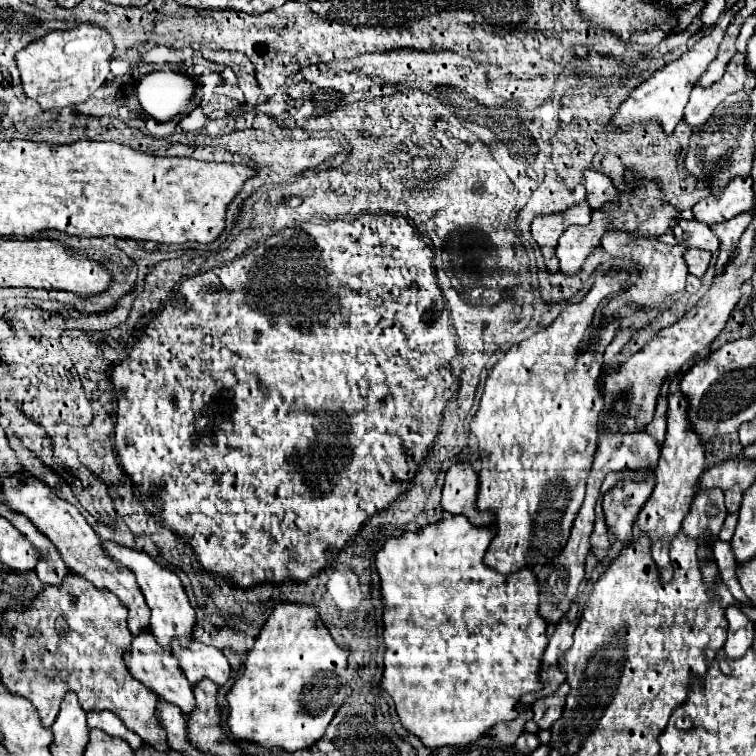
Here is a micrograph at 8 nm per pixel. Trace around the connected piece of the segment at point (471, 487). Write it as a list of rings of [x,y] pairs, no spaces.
[[[454,463],[446,473],[442,491],[442,507],[452,515],[466,515],[472,525],[484,527],[494,523],[492,511],[476,511],[478,471],[470,463]]]

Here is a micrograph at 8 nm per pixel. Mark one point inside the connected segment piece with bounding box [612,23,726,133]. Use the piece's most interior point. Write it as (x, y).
(662, 97)

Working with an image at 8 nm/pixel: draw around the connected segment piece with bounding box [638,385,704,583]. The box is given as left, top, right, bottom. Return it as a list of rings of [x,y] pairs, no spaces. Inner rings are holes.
[[[672,385],[668,401],[670,401],[670,409],[668,409],[666,441],[662,443],[660,459],[654,469],[656,487],[638,515],[640,531],[654,535],[652,557],[656,559],[658,571],[662,575],[662,583],[668,583],[672,579],[672,563],[668,557],[670,539],[664,535],[664,531],[680,531],[682,519],[690,511],[690,505],[698,487],[698,479],[704,473],[704,445],[700,443],[700,439],[696,439],[696,435],[692,435],[692,431],[688,431],[688,421],[684,419],[684,395],[680,395],[678,385]]]

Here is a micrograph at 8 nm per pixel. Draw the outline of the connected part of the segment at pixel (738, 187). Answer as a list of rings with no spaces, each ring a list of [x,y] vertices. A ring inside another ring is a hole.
[[[748,175],[748,177],[732,179],[732,183],[728,183],[728,187],[720,191],[720,195],[710,195],[706,199],[700,199],[692,207],[692,211],[698,221],[720,223],[744,211],[752,213],[752,197],[754,197],[752,177]]]

